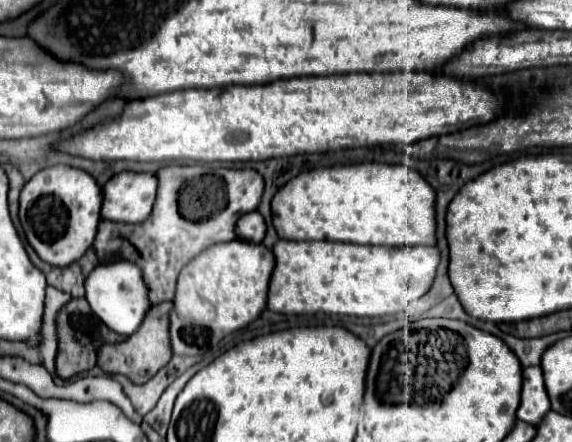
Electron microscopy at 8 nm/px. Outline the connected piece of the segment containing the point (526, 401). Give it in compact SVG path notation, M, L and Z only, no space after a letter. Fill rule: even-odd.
M529 366L523 370L523 392L521 392L521 406L517 410L517 418L537 426L543 416L551 410L549 396L543 384L541 366Z

